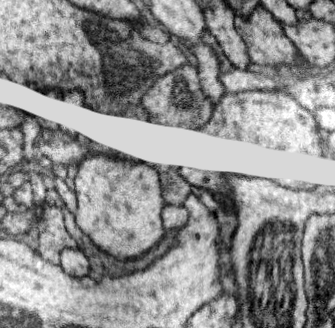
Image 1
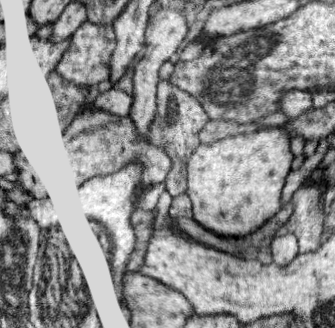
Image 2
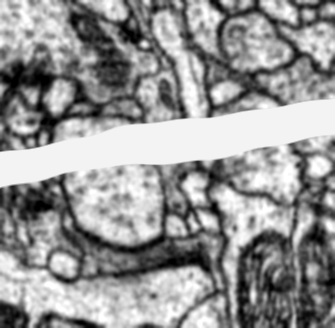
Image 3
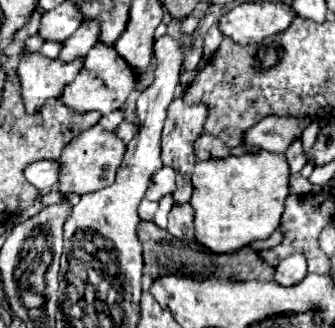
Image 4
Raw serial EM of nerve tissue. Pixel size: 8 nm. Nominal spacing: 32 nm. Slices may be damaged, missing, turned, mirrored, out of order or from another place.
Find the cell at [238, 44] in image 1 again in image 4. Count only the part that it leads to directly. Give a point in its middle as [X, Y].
[136, 45]

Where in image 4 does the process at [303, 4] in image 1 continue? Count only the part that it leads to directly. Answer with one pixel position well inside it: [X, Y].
[57, 26]

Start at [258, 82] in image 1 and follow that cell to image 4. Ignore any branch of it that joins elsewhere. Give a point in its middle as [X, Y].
[127, 132]

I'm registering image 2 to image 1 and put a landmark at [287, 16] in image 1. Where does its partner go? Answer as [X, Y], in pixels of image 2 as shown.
[57, 37]

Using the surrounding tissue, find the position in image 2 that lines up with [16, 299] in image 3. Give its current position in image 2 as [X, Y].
[325, 292]

